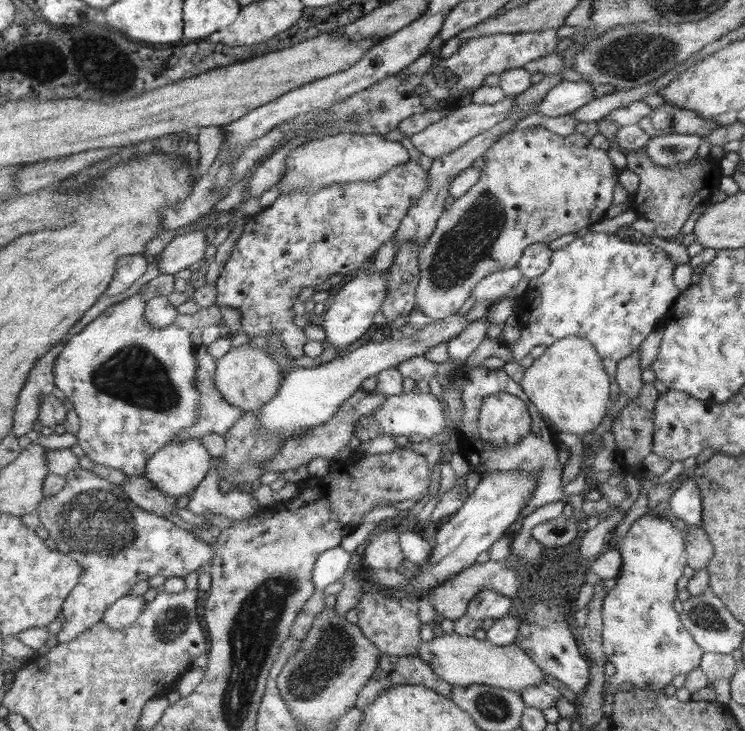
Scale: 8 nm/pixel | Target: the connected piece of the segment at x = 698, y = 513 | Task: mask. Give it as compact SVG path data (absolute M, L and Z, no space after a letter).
M688 475L670 499L670 508L674 516L687 525L702 526L702 497L700 495L696 482Z

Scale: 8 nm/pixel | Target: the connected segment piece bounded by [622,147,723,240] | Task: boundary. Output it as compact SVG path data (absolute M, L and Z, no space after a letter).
M642 147L637 149L626 149L623 154L627 158L626 169L632 170L639 176L640 184L638 190L633 193L631 207L638 218L650 220L654 223L654 235L669 240L679 238L681 228L690 218L696 206L710 203L712 192L718 189L719 181L723 174L720 172L719 161L712 156L705 158L696 157L692 161L679 162L664 167L656 165Z

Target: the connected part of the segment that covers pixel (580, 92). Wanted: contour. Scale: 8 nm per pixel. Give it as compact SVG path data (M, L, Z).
M561 80L550 92L546 93L538 106L538 114L545 116L562 116L574 112L588 104L596 96L596 85L586 82Z

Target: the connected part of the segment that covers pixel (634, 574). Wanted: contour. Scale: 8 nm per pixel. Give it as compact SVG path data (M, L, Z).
M650 510L630 526L621 540L619 552L622 556L622 566L620 566L618 576L611 582L601 610L604 652L608 661L614 664L616 669L614 675L608 678L608 685L616 687L619 684L634 684L633 689L663 691L663 688L666 688L678 674L687 675L698 667L703 654L702 648L682 626L679 613L673 605L674 599L678 596L676 584L687 565L684 538L664 514L656 516L654 510Z

